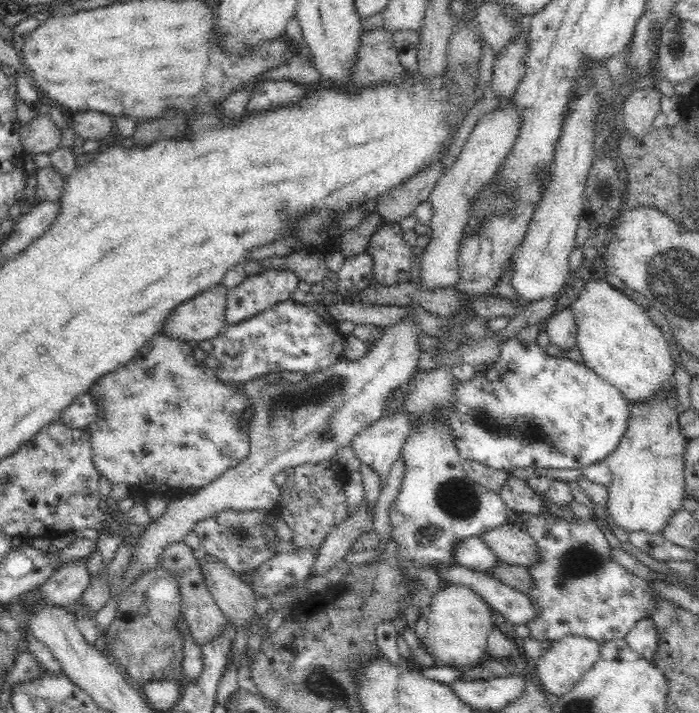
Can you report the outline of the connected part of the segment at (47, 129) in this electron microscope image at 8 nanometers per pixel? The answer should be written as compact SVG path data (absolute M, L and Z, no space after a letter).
M47 116L34 117L27 124L21 124L18 131L26 153L50 153L57 148L61 132Z

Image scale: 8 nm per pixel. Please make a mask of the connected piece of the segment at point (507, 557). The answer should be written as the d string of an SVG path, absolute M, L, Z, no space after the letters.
M506 523L492 530L482 531L479 537L502 563L525 568L536 562L538 547L518 524Z

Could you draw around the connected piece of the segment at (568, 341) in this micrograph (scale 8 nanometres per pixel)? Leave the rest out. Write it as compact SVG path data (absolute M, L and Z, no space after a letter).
M570 305L553 314L548 321L544 322L543 327L550 337L551 344L566 352L577 346L577 317Z

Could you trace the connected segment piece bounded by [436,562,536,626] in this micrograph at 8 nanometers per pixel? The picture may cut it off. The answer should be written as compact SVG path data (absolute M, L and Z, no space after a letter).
M450 562L436 570L436 575L442 585L463 584L481 596L491 609L501 614L510 624L516 626L525 624L535 615L535 606L524 592L502 584L485 572L468 569Z

